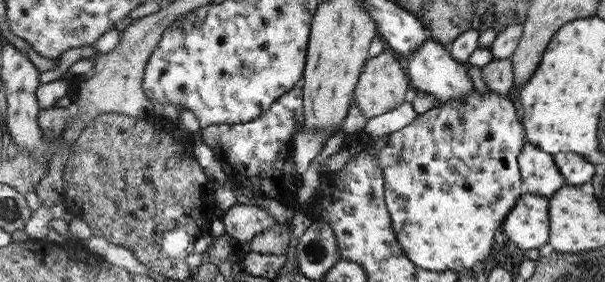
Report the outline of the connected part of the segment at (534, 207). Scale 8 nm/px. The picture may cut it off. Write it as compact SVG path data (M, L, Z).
M526 193L507 215L500 237L526 252L548 243L549 234L548 199Z

